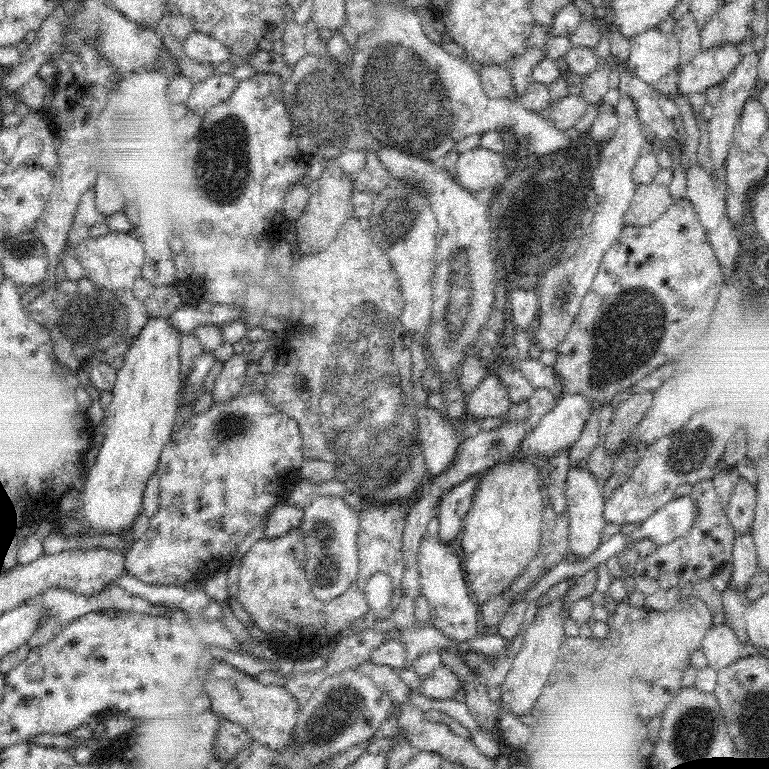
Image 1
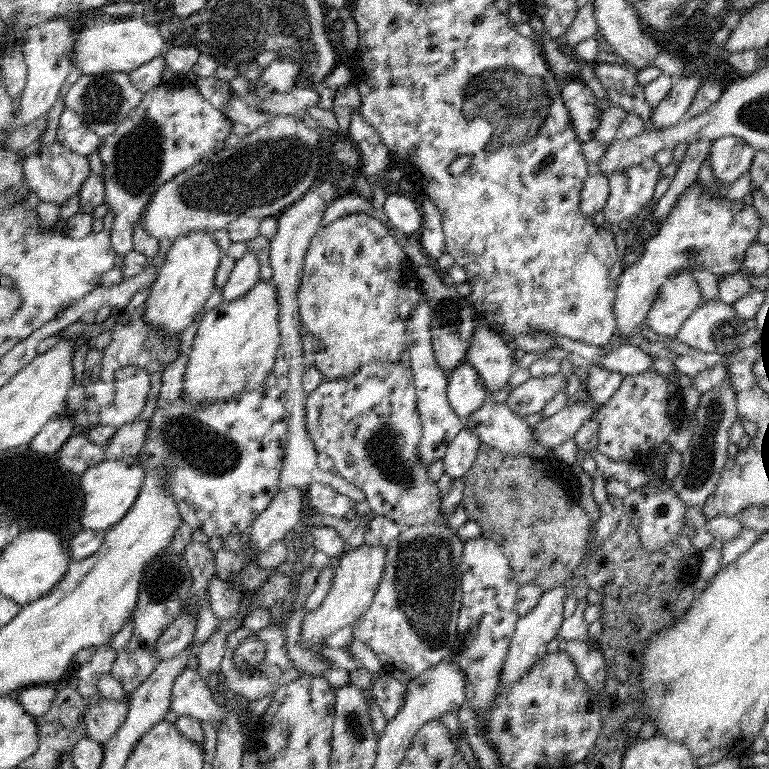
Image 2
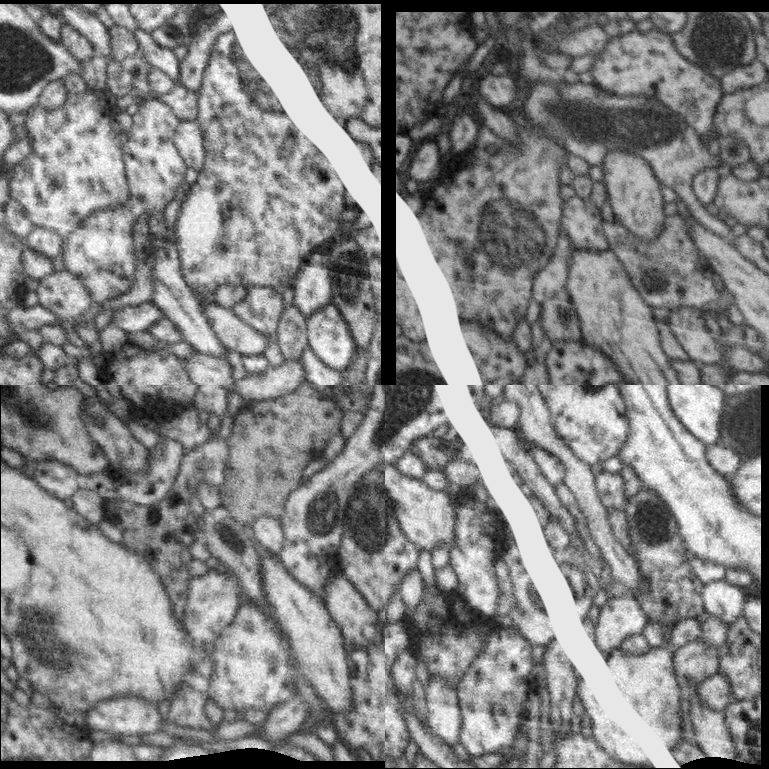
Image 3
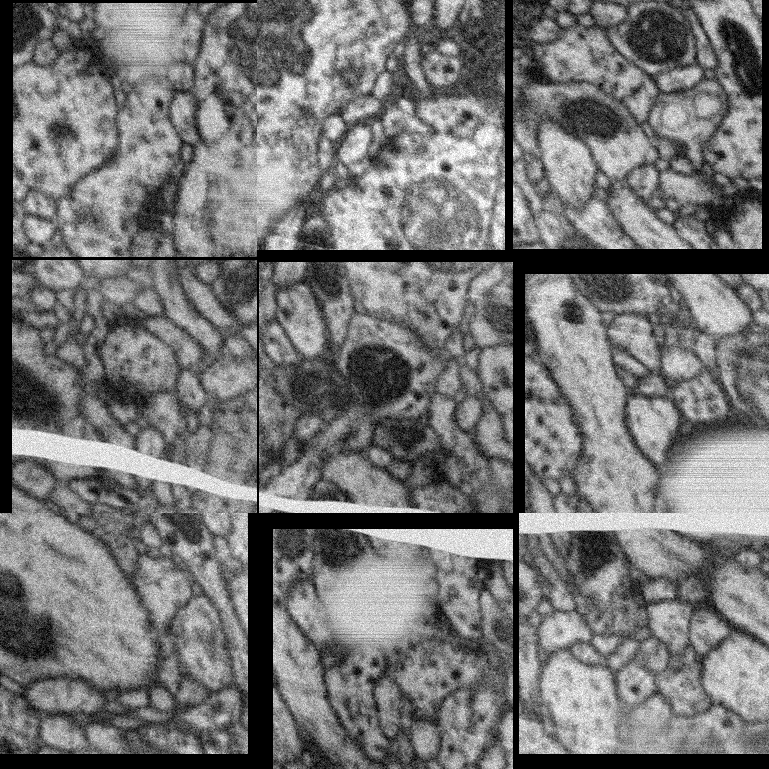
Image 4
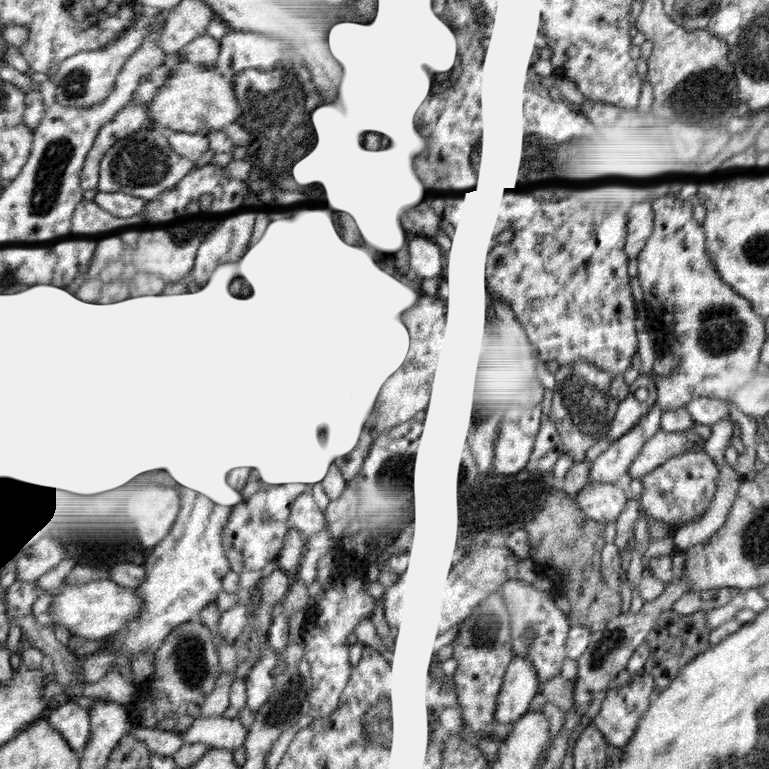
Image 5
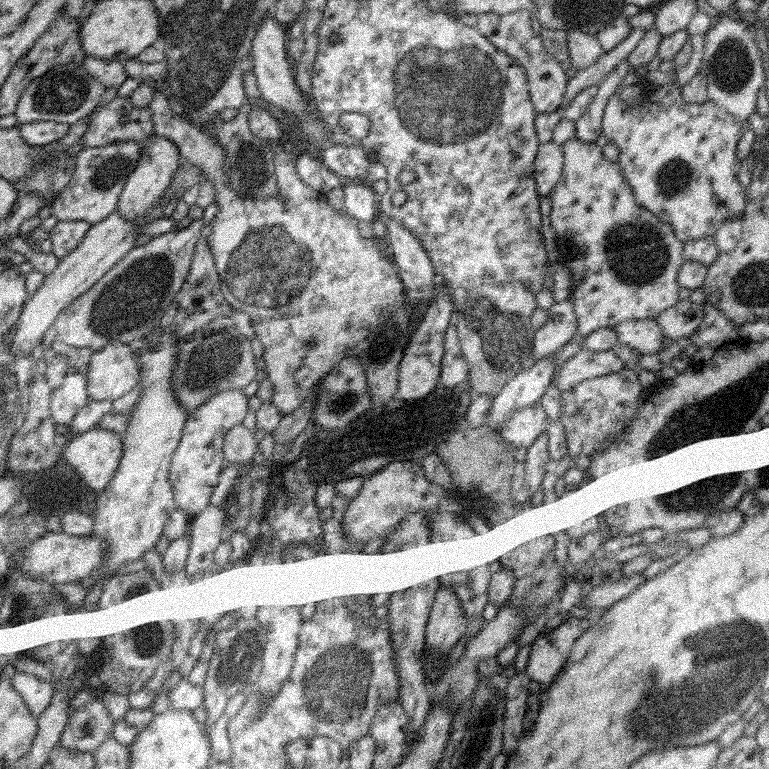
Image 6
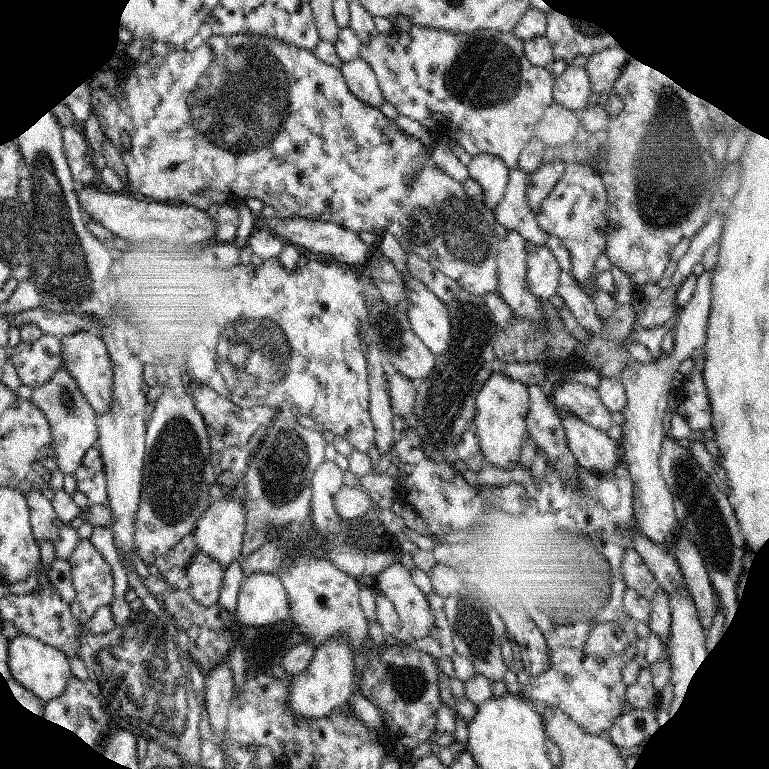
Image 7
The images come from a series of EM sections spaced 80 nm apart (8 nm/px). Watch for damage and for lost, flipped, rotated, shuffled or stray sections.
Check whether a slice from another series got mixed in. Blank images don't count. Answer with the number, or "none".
1

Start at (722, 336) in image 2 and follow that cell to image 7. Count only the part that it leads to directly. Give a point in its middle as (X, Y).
(572, 89)

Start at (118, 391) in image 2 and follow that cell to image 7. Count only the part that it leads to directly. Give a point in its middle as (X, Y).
(220, 531)

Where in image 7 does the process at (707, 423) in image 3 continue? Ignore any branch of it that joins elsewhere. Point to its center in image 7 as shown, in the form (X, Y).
(263, 601)

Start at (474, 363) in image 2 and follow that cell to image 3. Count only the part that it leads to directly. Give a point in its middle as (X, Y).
(311, 288)

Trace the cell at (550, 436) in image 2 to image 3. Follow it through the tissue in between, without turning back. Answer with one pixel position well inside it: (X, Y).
(210, 374)

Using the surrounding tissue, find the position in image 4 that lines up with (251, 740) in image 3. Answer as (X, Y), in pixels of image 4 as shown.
(198, 723)

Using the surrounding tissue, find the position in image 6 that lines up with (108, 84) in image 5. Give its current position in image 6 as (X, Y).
(26, 17)

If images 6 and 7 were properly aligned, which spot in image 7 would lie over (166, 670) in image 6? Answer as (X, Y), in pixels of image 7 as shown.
(441, 692)

